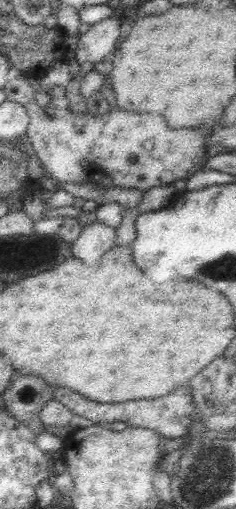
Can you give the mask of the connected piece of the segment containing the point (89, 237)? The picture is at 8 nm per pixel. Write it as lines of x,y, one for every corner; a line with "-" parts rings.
95,221
82,230
71,250
73,257
85,262
85,264
93,264
93,262
97,262
97,258
103,256
114,246
114,228

